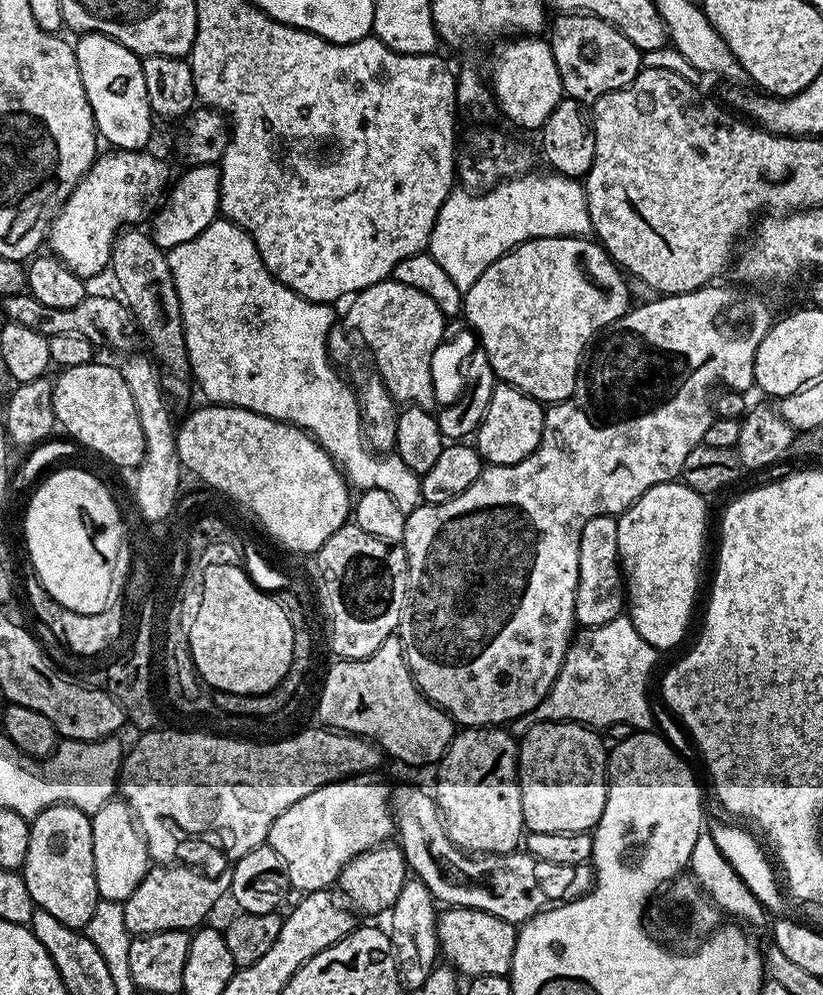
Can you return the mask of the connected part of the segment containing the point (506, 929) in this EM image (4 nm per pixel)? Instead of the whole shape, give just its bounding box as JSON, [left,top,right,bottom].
[436,906,517,978]

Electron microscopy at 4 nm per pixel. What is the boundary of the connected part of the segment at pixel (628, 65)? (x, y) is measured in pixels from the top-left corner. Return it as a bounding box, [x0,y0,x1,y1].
[550,12,642,102]

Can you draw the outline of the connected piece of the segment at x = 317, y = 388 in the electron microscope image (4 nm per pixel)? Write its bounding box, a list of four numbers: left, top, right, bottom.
[166,218,420,514]

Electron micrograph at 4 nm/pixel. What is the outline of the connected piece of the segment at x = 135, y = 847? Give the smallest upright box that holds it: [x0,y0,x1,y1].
[92,798,150,902]

